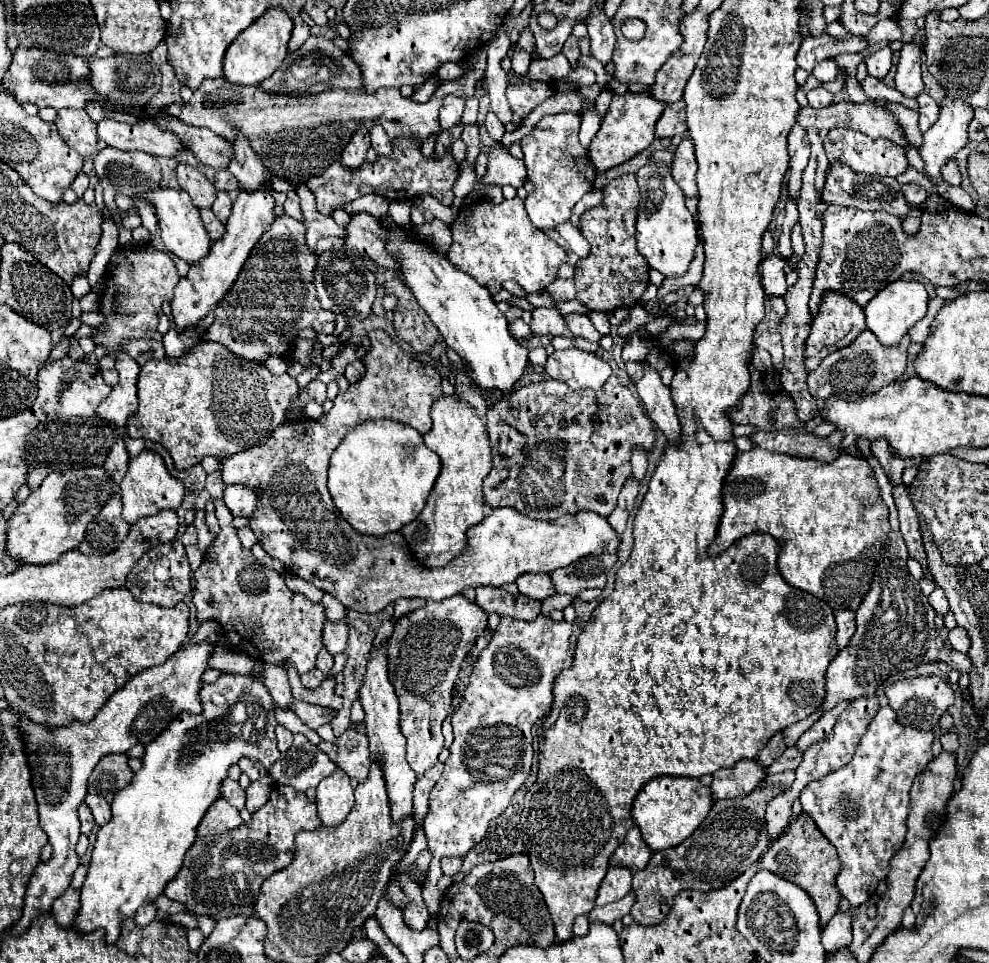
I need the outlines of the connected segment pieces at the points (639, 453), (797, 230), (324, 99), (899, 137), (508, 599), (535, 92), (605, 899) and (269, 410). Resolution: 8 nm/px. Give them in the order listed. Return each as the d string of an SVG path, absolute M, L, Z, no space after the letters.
M637 447L637 449L633 451L631 466L634 477L641 482L644 479L648 466L647 455L641 447Z
M798 222L791 231L792 249L796 255L803 255L805 252L805 242L801 232L801 225Z
M477 49L473 55L473 71L455 81L445 81L429 103L419 105L411 99L401 97L399 89L377 89L377 93L365 93L363 89L333 89L317 95L275 95L259 85L241 87L231 85L225 77L205 79L195 91L189 103L173 103L163 109L163 113L177 117L191 127L207 127L227 141L235 141L237 129L251 141L253 151L259 155L263 167L279 179L291 183L305 183L309 177L321 175L333 161L341 157L341 151L349 143L357 127L371 129L373 125L383 125L391 139L395 137L415 137L425 141L429 135L439 135L439 109L445 95L463 95L467 99L475 93L475 83L485 77L487 53Z
M867 101L867 103L839 103L839 105L829 105L825 109L813 109L813 107L803 107L799 109L797 115L797 123L801 127L815 127L815 129L859 129L861 133L865 133L867 137L875 137L875 139L891 139L897 145L903 147L911 147L911 143L907 141L907 137L901 131L899 119L885 107L885 101Z
M477 587L477 601L483 611L513 619L533 619L541 613L541 601L529 599L521 593L511 595L501 587Z
M509 73L509 85L507 85L507 99L517 117L527 117L533 107L543 103L545 99L553 97L557 91L551 83L517 83L515 73Z
M611 867L599 887L599 893L597 893L597 905L607 905L607 903L613 903L621 897L625 897L629 891L631 891L631 871L625 869L625 867Z
M215 341L199 343L189 355L181 359L147 361L141 367L137 389L139 409L127 425L127 435L161 443L171 453L179 471L201 463L203 457L225 459L237 451L245 451L253 445L265 443L267 437L273 435L273 431L285 421L287 407L299 391L295 379L287 373L275 377L265 365L235 357L229 349Z

